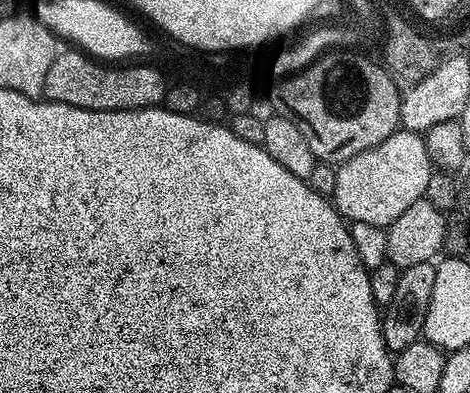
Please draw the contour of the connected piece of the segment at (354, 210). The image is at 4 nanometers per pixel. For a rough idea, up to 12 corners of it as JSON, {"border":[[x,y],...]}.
{"border":[[399,128],[337,167],[332,201],[389,228],[425,195],[425,137]]}

